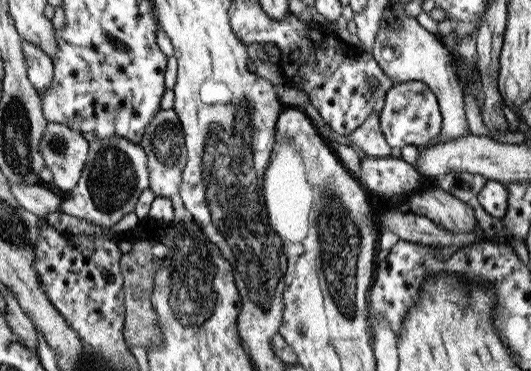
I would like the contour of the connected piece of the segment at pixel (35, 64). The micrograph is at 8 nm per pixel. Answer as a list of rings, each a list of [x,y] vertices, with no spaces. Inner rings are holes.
[[[22,39],[22,50],[29,81],[41,97],[51,85],[54,76],[54,60],[36,45],[24,41],[24,39]]]

